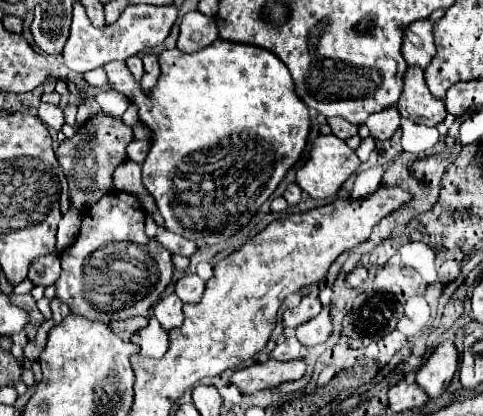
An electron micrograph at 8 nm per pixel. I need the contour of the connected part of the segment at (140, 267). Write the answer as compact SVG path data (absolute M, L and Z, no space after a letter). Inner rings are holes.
M107 193L99 201L91 203L83 213L81 231L71 247L61 253L61 277L55 281L55 297L69 305L71 313L87 317L91 321L117 321L133 315L149 317L151 307L157 303L161 291L169 285L173 277L171 253L161 249L155 239L145 235L145 211L139 199L131 193Z

